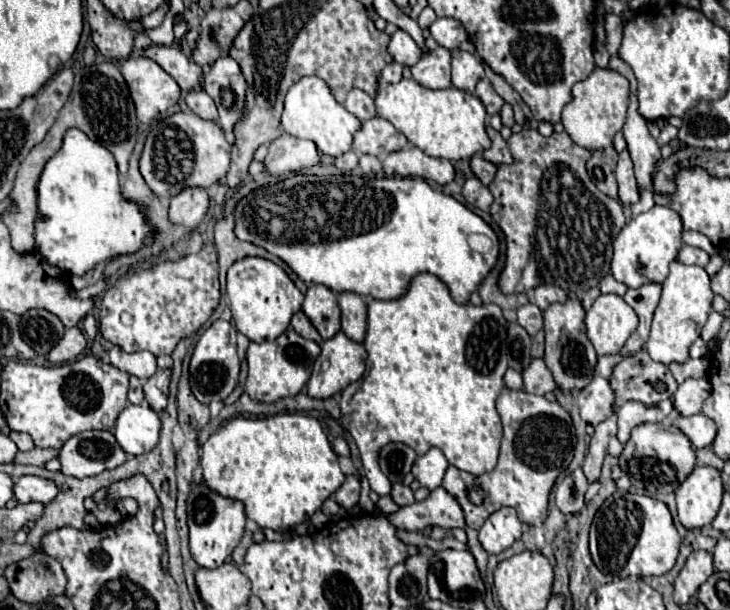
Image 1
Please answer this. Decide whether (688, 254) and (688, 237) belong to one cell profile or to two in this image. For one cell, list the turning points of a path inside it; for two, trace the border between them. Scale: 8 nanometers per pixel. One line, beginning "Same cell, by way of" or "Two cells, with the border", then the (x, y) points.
Two cells, with the border (684, 243), (690, 244), (691, 246), (702, 248), (703, 250), (706, 250), (710, 255)

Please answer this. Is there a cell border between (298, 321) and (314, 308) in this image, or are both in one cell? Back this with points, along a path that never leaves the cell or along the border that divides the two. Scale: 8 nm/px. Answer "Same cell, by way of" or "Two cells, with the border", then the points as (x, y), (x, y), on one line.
Two cells, with the border (302, 309), (324, 341)

